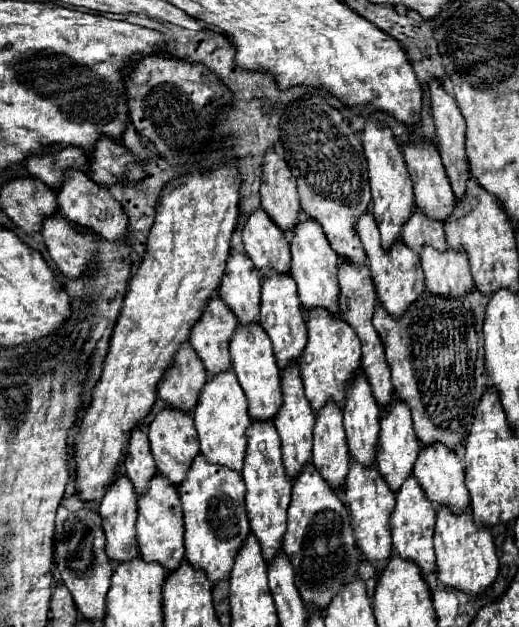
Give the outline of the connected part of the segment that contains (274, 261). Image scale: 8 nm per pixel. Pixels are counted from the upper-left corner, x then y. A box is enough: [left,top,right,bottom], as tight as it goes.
[241,208,291,276]

